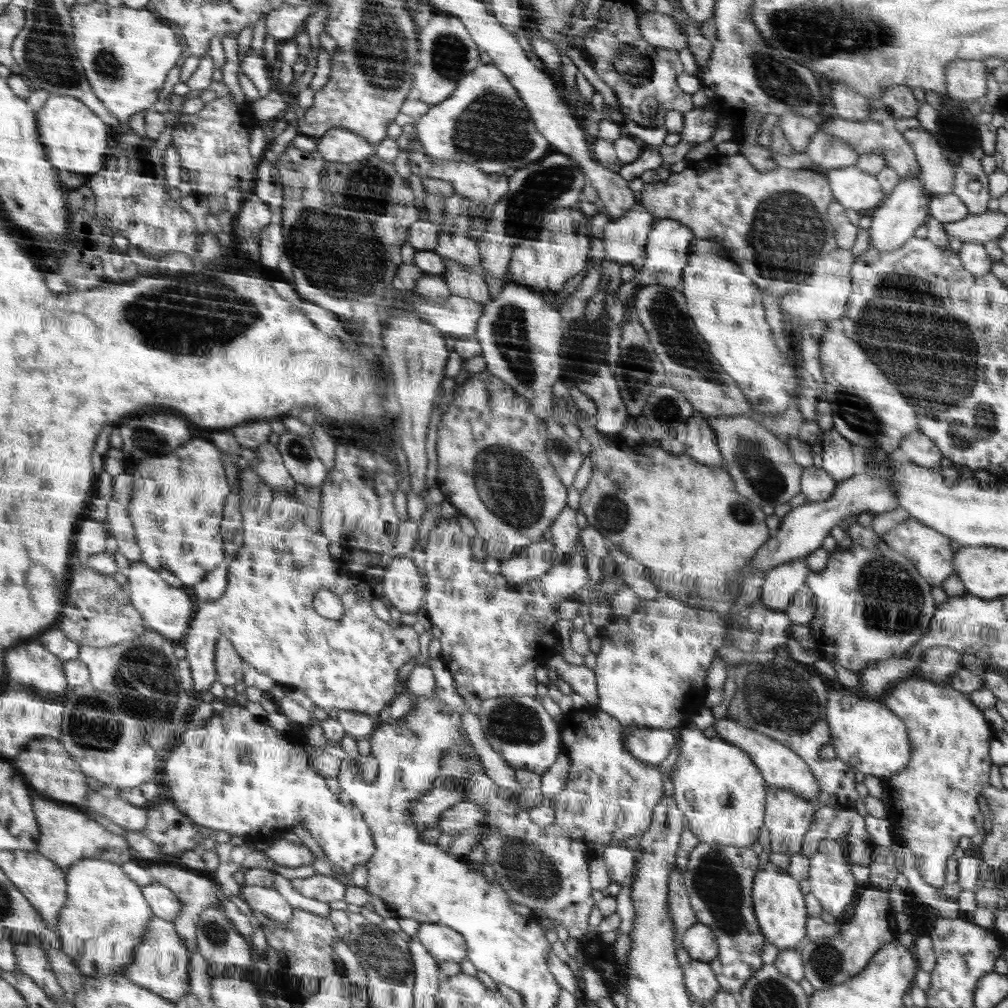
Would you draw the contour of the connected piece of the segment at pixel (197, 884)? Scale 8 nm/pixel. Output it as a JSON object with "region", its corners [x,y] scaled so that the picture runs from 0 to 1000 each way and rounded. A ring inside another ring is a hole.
{"region":[[[149,859],[149,867],[152,874],[161,879],[165,879],[177,895],[179,895],[179,906],[172,914],[176,927],[183,933],[184,939],[188,945],[195,943],[195,919],[198,916],[199,907],[209,900],[220,900],[220,895],[216,893],[216,881],[220,881],[216,876],[216,871],[212,866],[194,865],[184,859]]]}

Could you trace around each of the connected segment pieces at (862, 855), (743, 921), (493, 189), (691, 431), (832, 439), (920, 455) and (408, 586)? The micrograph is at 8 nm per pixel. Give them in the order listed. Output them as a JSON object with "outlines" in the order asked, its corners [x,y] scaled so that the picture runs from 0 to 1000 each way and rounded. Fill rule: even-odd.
{"outlines":[[[[814,798],[812,812],[808,811],[808,823],[800,827],[800,839],[795,846],[806,847],[806,833],[825,832],[837,842],[838,851],[847,858],[861,859],[869,840],[863,827],[858,822],[858,811],[847,803],[830,803]]],[[[692,836],[685,845],[683,860],[678,867],[680,883],[690,912],[699,917],[710,929],[714,945],[708,956],[714,980],[725,984],[734,993],[740,974],[758,958],[755,947],[759,929],[755,927],[747,900],[748,871],[755,861],[752,848],[745,840],[732,843],[722,841],[726,847],[718,850],[716,838]]],[[[414,137],[407,139],[407,165],[408,173],[413,173],[418,178],[432,177],[435,179],[441,179],[450,187],[450,192],[466,198],[466,215],[472,215],[476,211],[484,218],[487,214],[487,208],[490,202],[501,194],[502,188],[504,187],[505,175],[496,171],[490,173],[482,173],[476,166],[462,163],[461,161],[438,161],[438,159],[430,159],[422,153],[422,146]]],[[[688,409],[681,419],[683,435],[681,435],[681,451],[692,456],[694,459],[714,462],[717,455],[712,447],[710,430],[704,426],[700,413]]],[[[827,425],[816,429],[815,466],[829,478],[845,474],[853,464],[847,460],[844,438],[837,436]]],[[[913,429],[897,433],[891,444],[899,450],[903,458],[921,465],[932,463],[936,454],[927,438]]],[[[406,550],[393,551],[387,562],[381,564],[375,582],[378,589],[397,607],[415,608],[415,603],[419,601],[421,581],[417,577],[413,562],[409,560],[409,553]]]]}

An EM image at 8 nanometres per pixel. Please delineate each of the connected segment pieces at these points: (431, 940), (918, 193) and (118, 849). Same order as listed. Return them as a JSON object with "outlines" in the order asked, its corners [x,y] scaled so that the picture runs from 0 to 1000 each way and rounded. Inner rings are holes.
{"outlines":[[[[417,916],[413,931],[435,955],[455,955],[464,949],[464,937],[461,935],[460,929],[444,919]]],[[[895,176],[891,185],[883,190],[876,201],[867,209],[864,216],[863,245],[880,251],[893,246],[902,236],[907,235],[907,230],[912,224],[918,222],[922,214],[922,194],[916,188],[914,177]]],[[[34,792],[33,799],[37,807],[38,819],[41,819],[41,833],[36,844],[52,852],[57,859],[67,862],[86,851],[100,851],[107,855],[117,855],[117,858],[129,853],[128,834],[123,833],[122,829],[111,827],[101,817],[89,813],[81,806],[71,802],[62,802],[42,792]]]]}

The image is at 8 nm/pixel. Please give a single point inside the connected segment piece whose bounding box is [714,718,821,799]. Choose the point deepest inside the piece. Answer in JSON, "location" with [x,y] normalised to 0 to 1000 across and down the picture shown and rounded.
{"location":[775,760]}

